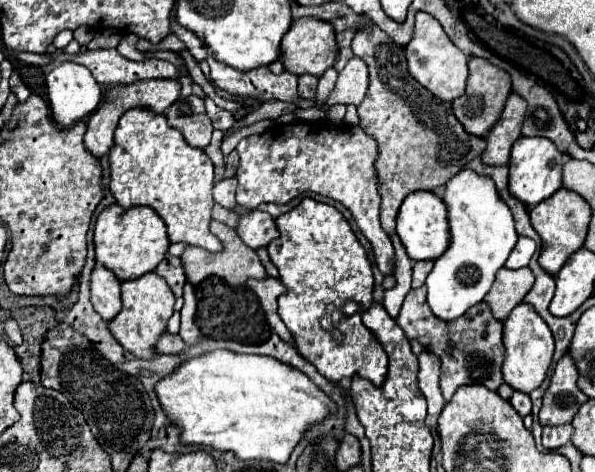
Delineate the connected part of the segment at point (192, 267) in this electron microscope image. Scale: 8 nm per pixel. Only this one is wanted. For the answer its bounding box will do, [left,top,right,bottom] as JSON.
[181,220,267,286]

